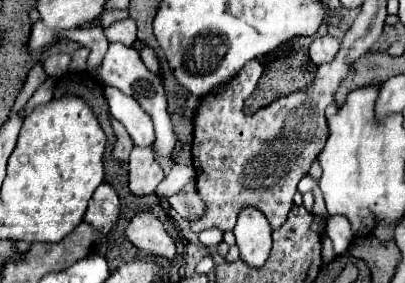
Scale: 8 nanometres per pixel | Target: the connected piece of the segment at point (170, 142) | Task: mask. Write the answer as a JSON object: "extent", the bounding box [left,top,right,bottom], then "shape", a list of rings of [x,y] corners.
{"extent":[95,43,175,157],"shape":[[[109,43],[109,49],[101,61],[101,65],[95,71],[95,77],[99,83],[111,85],[121,89],[125,95],[131,95],[139,101],[139,105],[153,117],[153,125],[155,125],[155,143],[153,149],[163,155],[163,157],[171,157],[169,153],[173,153],[175,147],[175,135],[173,135],[173,127],[171,127],[171,115],[167,113],[167,99],[165,99],[165,91],[163,91],[163,83],[161,77],[151,73],[139,53],[133,47],[125,47],[121,43]]]}

